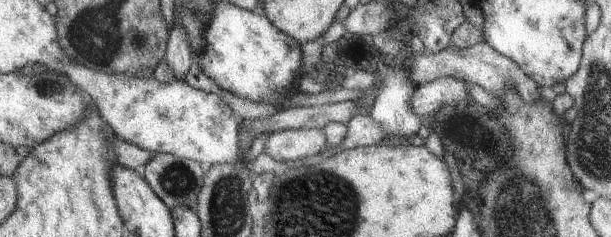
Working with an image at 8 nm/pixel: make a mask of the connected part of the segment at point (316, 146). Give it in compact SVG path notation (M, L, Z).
M320 128L283 129L269 134L263 153L274 160L295 160L322 152L325 144Z

